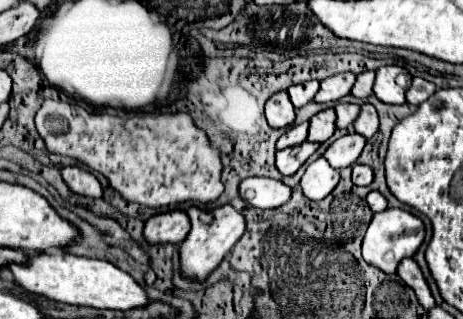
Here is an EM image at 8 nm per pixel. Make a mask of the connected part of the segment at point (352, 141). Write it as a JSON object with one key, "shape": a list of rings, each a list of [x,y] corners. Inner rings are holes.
{"shape":[[[348,132],[346,136],[338,138],[334,144],[330,144],[330,148],[324,152],[324,158],[336,168],[346,168],[346,166],[352,166],[358,156],[362,154],[366,146],[366,138],[358,132]]]}

